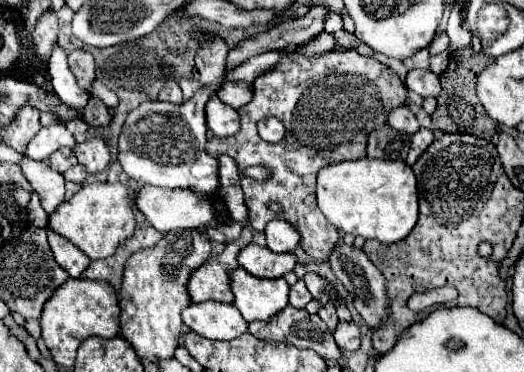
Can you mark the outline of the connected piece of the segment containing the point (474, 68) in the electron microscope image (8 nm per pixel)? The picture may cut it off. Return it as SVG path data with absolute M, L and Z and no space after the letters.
M468 48L450 56L450 64L446 72L440 74L442 92L438 96L438 108L432 114L432 124L440 132L464 132L480 138L492 138L498 132L496 122L488 118L484 106L478 102L478 96L476 96L476 76L486 68L486 64L488 64L488 56L484 56L482 52L476 54Z

